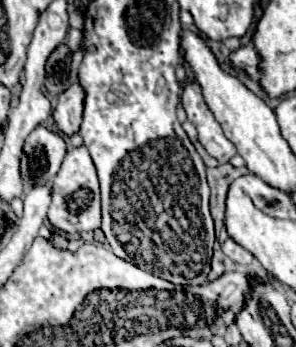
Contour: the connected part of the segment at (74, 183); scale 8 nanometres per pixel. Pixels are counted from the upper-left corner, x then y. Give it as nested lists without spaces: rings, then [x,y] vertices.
[[[85,146],[73,148],[65,154],[65,160],[63,160],[57,176],[51,182],[51,192],[53,192],[53,196],[51,196],[53,200],[51,200],[47,218],[55,228],[59,228],[67,234],[85,234],[85,232],[93,232],[101,226],[99,180],[97,180],[93,160]]]

